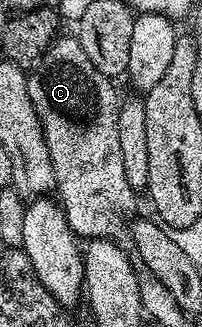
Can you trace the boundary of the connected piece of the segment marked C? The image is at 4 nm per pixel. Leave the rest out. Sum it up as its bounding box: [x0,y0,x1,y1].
[28,37,137,240]

